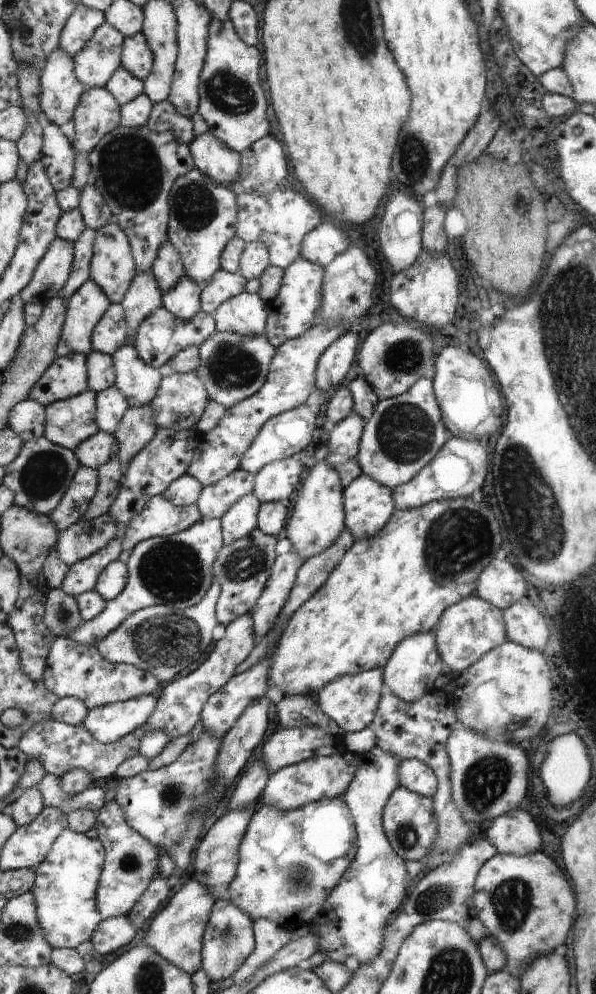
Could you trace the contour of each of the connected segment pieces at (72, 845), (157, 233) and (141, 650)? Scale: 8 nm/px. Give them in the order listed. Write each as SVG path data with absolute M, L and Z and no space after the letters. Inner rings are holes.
M68 827L39 867L36 886L32 892L39 902L40 924L48 942L55 949L76 949L82 942L92 941L104 915L100 912L99 888L107 865L107 847L99 839L92 839Z
M166 100L154 106L152 120L144 128L114 130L90 152L95 185L110 204L116 220L127 231L139 272L152 272L164 242L170 240L171 192L176 180L197 168L190 144L196 139L192 118L178 112Z
M215 578L211 592L192 608L172 610L164 605L154 605L139 610L98 647L112 662L139 666L155 674L164 684L172 683L188 673L188 668L192 672L204 664L210 652L213 652L214 630L220 624L217 606L222 593L222 584Z

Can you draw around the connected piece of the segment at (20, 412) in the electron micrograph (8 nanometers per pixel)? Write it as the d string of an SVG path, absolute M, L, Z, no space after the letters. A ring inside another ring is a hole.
M38 400L21 402L10 412L10 427L14 428L25 442L42 438L47 431L48 410Z

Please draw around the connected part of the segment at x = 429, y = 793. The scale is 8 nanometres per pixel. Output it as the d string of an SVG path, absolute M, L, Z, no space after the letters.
M418 759L401 760L399 766L399 786L406 786L416 794L433 799L438 788L439 779L428 763Z

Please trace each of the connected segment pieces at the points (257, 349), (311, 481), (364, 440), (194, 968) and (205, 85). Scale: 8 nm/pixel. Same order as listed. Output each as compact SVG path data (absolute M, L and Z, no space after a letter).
M220 331L204 343L204 346L200 346L200 350L202 354L198 374L204 378L211 400L224 404L227 409L251 397L266 384L272 358L277 352L265 334L244 336L244 334Z
M319 455L316 464L308 474L306 480L300 483L297 491L298 499L294 504L293 514L288 519L284 535L290 540L292 550L300 554L300 563L322 554L330 548L338 536L342 534L344 526L343 488L340 484L338 472Z
M422 377L404 394L378 401L372 416L365 421L356 460L362 474L367 474L393 491L409 483L420 470L426 468L426 464L434 460L450 437L452 433L444 426L436 402L433 380Z
M193 876L189 880L156 916L144 942L148 942L148 946L152 946L158 954L164 955L168 962L194 976L204 969L204 940L217 900L206 884L198 882Z
M216 20L210 24L209 52L200 84L200 114L210 129L240 153L268 134L264 90L260 86L260 56L236 34L235 22Z

